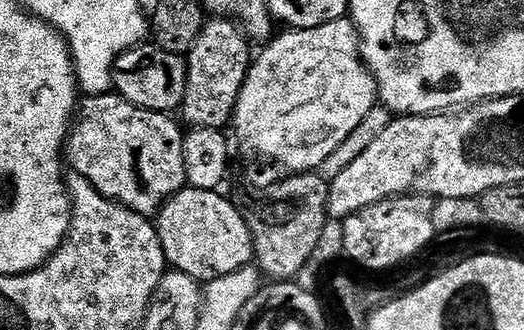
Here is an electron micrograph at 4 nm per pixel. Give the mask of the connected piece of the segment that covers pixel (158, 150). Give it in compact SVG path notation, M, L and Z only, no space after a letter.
M115 92L103 93L97 97L85 96L78 105L78 116L75 118L74 124L68 134L66 142L66 161L70 166L71 172L82 175L88 182L97 189L106 199L117 201L119 205L124 205L128 209L133 209L136 213L145 215L155 215L170 200L179 189L185 188L188 176L186 175L186 167L184 166L184 138L185 130L180 130L178 126L172 122L173 118L166 113L155 113L149 109L143 109L137 105L130 104L123 97Z

